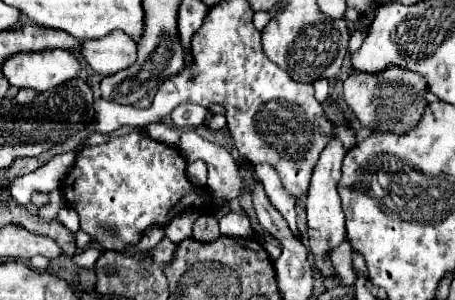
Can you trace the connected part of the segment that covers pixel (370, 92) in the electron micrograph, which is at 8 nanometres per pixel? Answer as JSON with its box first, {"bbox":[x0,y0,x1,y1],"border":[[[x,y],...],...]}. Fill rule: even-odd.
{"bbox":[344,66,428,134],"border":[[[390,66],[378,74],[354,72],[344,82],[344,100],[354,110],[362,126],[370,130],[378,128],[378,130],[390,130],[398,134],[408,132],[420,120],[420,114],[424,112],[424,106],[426,106],[422,94],[426,92],[428,92],[426,82],[420,74],[416,76],[414,72],[402,70],[396,66]]]}

